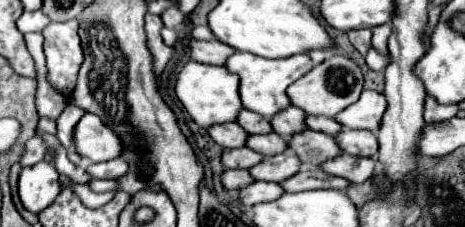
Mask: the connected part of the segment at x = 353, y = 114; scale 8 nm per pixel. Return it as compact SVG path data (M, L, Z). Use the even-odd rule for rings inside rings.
M363 90L361 98L351 104L347 110L337 114L337 122L341 122L345 128L363 128L375 132L379 128L379 122L387 110L387 100L383 94L375 90Z

